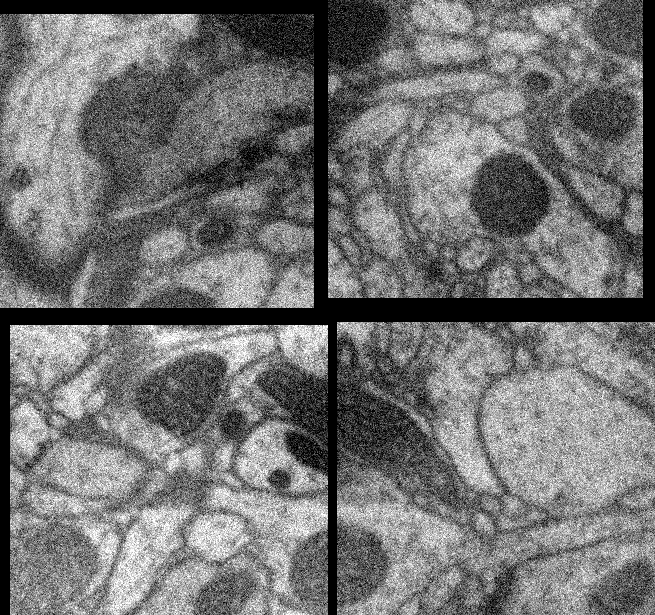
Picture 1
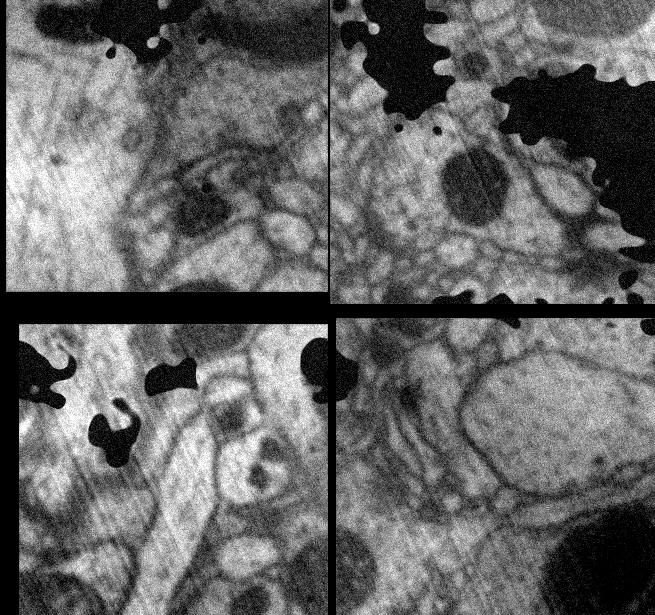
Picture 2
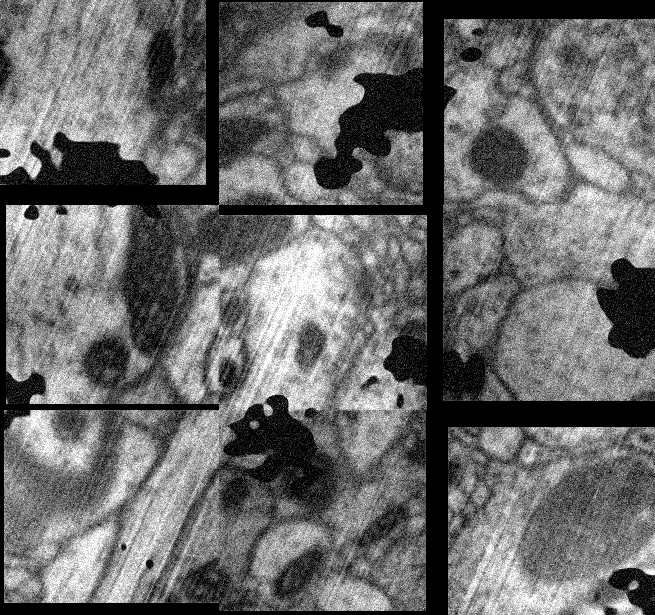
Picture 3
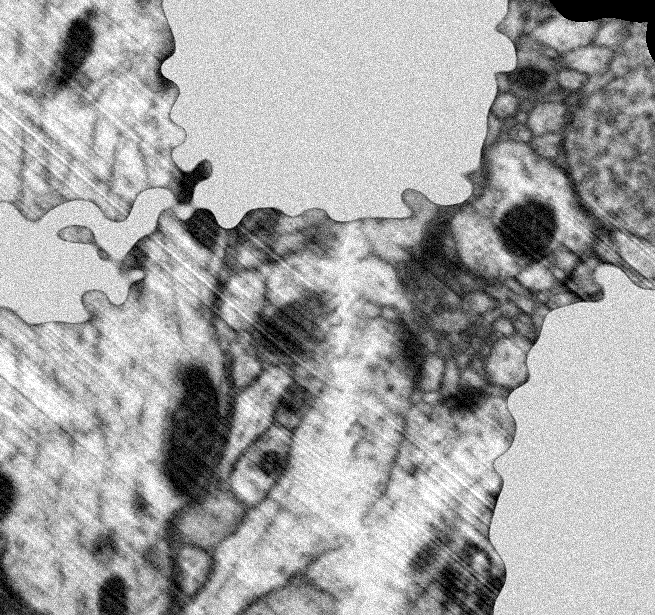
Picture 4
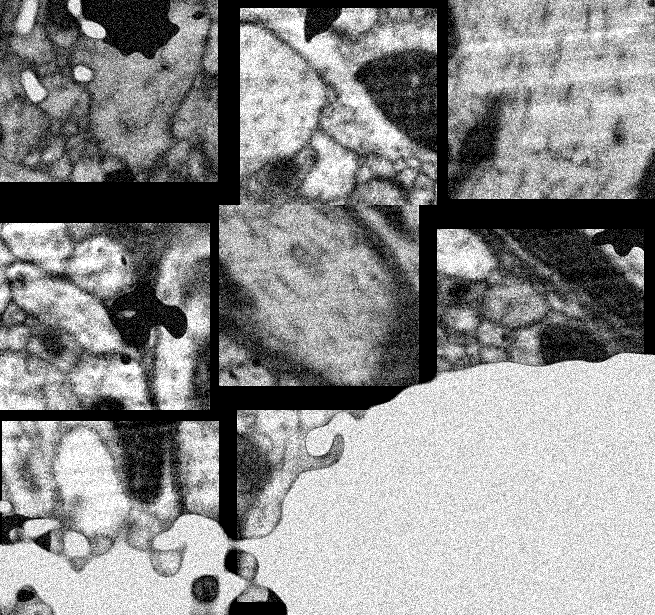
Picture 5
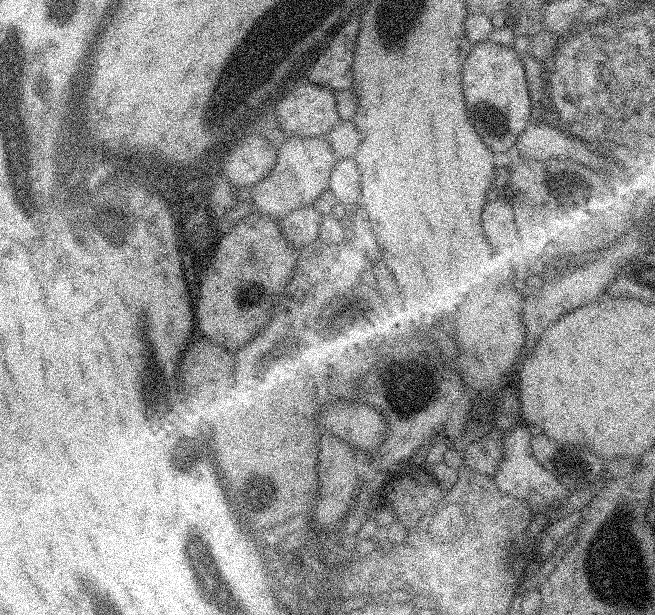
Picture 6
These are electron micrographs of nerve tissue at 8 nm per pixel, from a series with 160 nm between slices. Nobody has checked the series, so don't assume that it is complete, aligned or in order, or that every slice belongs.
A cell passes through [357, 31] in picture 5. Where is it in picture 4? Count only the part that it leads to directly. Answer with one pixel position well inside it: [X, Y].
[512, 363]

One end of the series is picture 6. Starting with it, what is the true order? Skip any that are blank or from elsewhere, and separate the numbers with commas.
6, 5, 4, 3, 2, 1

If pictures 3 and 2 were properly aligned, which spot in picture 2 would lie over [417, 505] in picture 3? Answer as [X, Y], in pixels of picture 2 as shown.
[435, 589]

